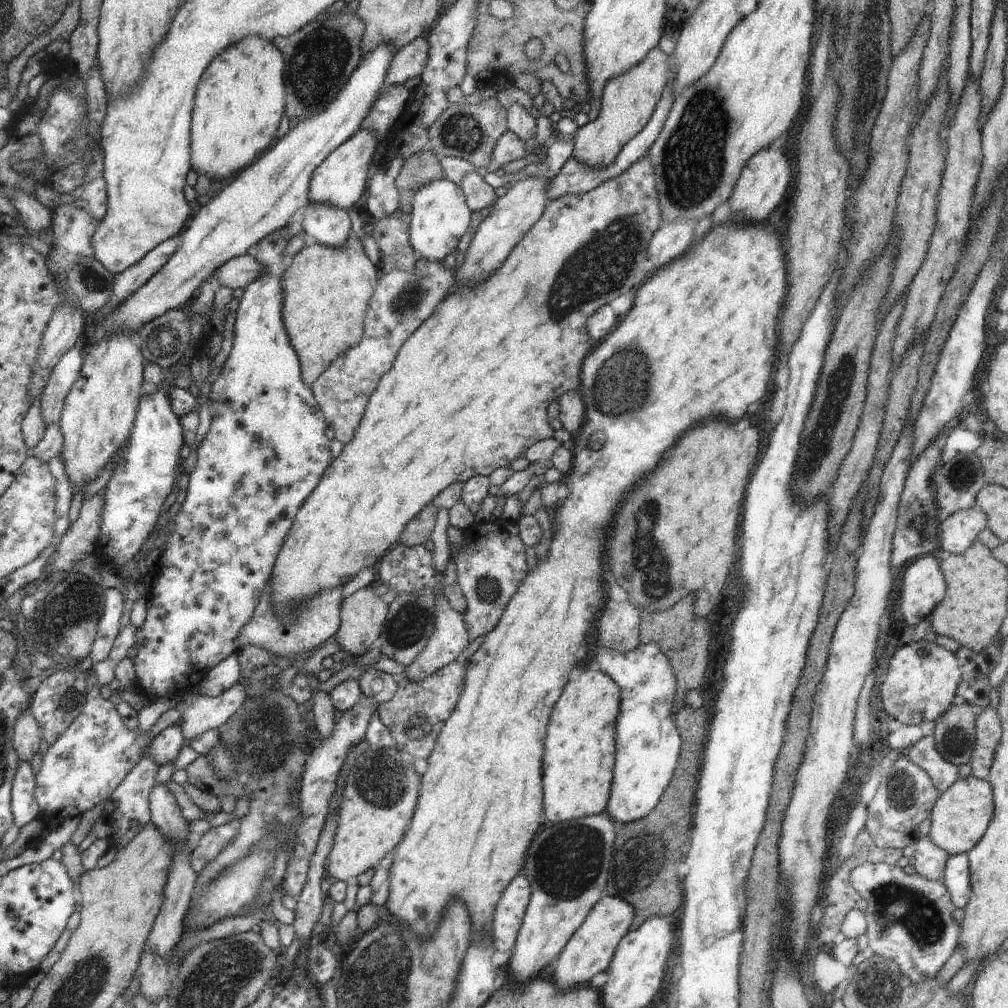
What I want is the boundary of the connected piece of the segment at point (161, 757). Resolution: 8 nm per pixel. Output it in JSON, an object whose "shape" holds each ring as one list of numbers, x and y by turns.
{"shape":[[170,725,157,734,152,739,145,754,159,766,176,761,176,757,184,746,184,735,181,727,175,725]]}

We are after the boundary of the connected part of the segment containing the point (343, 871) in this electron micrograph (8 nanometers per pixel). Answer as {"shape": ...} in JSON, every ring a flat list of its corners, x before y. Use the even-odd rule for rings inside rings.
{"shape":[[370,745,369,750,357,758,350,768,341,794,339,823,334,837,334,846,327,858,326,875,346,882,348,878,356,878,358,874,366,872,369,868,375,869,383,858,393,852,403,839,416,810,420,778,413,762,406,758,406,754,398,748,380,748]]}

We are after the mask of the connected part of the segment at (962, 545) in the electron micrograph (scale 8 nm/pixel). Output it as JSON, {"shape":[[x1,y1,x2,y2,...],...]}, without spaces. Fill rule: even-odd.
{"shape":[[975,507,956,511,940,523,939,548,962,554,987,526,985,514]]}

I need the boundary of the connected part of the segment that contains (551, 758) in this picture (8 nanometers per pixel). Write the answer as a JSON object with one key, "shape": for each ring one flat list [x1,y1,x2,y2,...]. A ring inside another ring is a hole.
{"shape":[[584,669,580,678,567,682,560,700,550,715,550,724,544,737,542,757,542,817,550,822,568,822,605,811,613,784,613,768,617,752,615,722,620,708,620,687,600,669]]}

